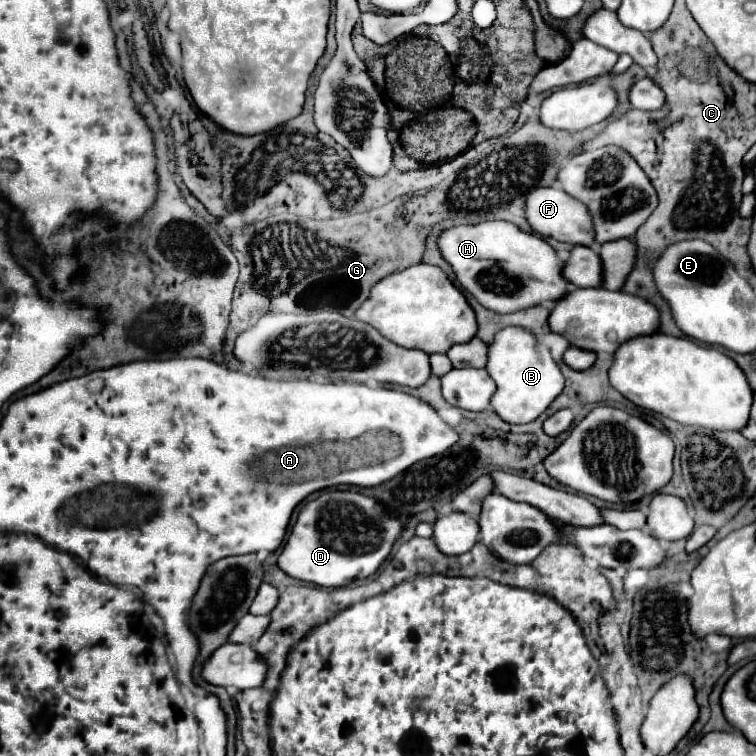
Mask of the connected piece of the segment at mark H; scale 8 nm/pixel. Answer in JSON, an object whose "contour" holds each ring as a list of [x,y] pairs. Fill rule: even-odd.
{"contour":[[[486,221],[448,229],[440,235],[438,247],[462,287],[468,289],[480,305],[496,313],[516,313],[518,309],[552,303],[574,289],[570,281],[562,277],[564,261],[556,251],[542,237],[526,233],[508,221]]]}

